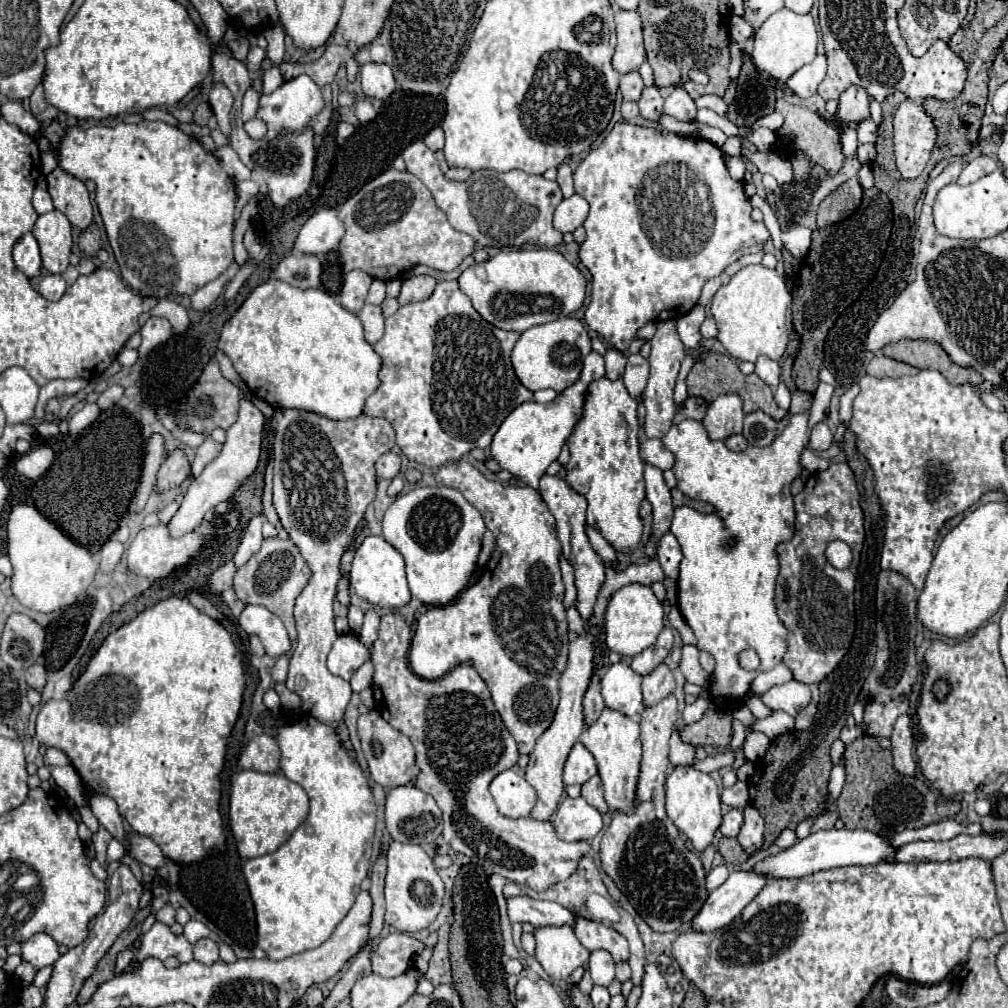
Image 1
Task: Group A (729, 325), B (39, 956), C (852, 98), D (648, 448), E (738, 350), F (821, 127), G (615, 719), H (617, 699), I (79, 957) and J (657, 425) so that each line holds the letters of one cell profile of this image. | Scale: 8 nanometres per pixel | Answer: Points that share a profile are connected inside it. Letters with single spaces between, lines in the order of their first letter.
A E
B
C
D
F
G
H
I
J

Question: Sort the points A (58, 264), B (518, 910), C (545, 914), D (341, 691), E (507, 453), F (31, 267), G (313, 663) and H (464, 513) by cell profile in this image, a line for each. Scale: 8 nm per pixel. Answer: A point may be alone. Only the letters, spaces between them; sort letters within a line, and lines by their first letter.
A
B C
D G
E
F
H

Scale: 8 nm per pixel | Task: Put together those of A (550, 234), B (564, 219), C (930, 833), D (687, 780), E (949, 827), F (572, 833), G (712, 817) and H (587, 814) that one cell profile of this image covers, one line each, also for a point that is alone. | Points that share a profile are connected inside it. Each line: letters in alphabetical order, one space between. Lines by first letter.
A
B
C E
D G
F H

